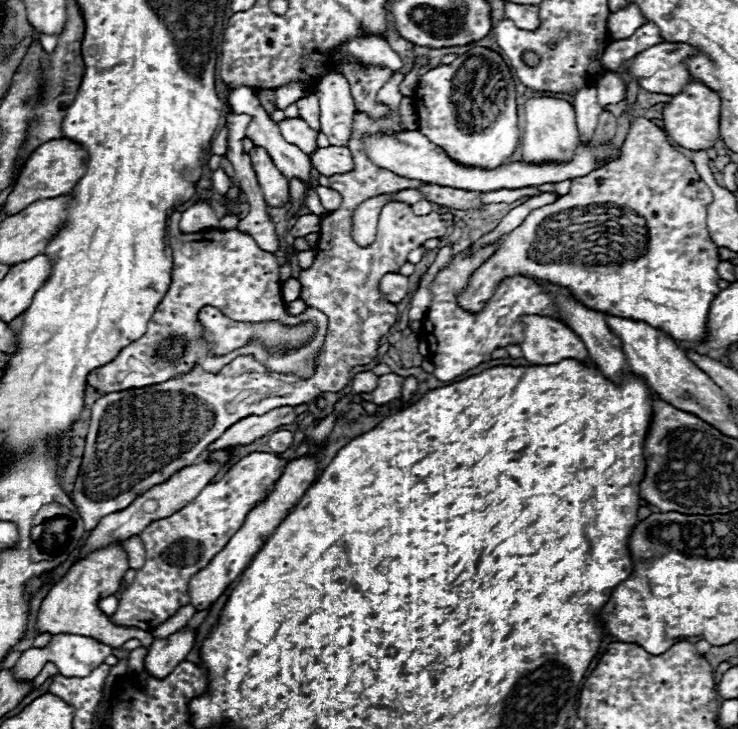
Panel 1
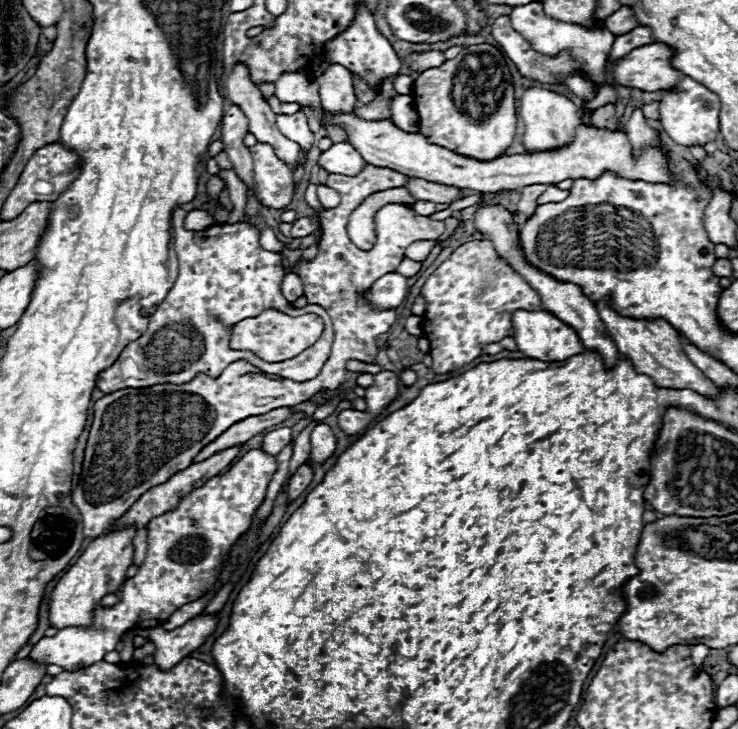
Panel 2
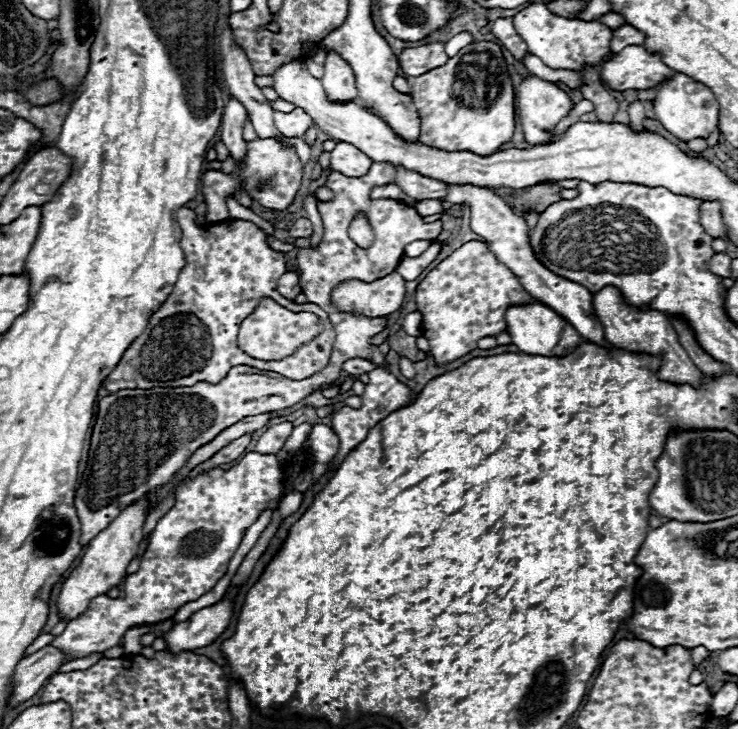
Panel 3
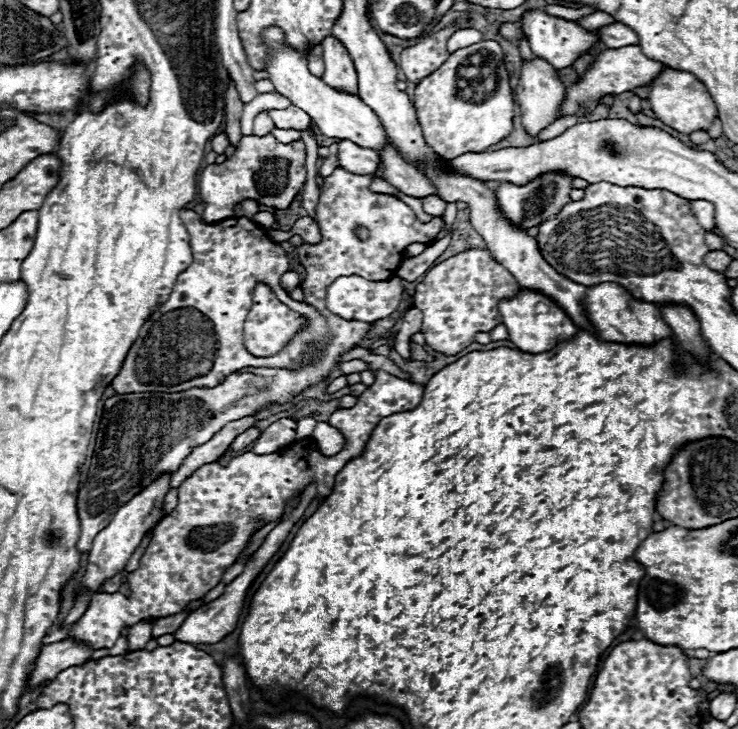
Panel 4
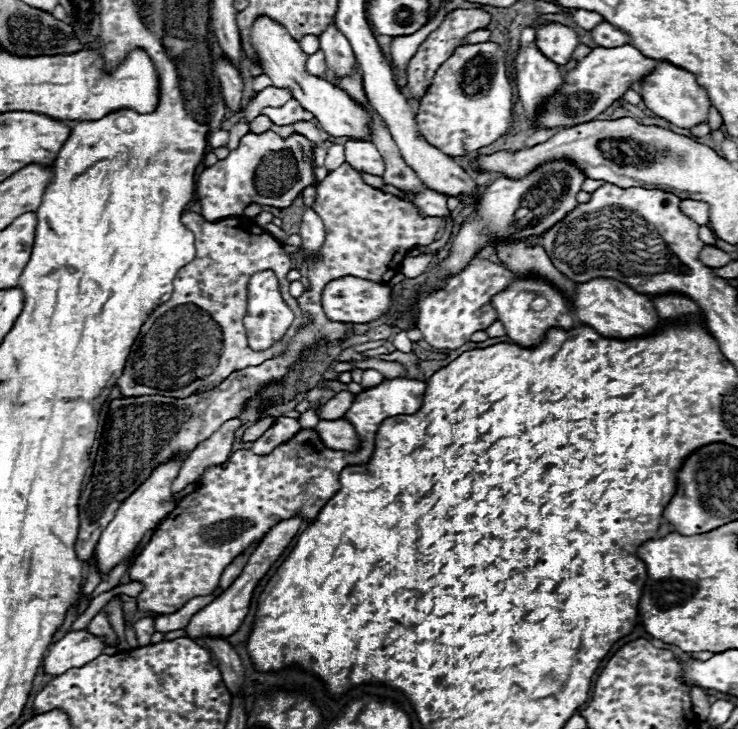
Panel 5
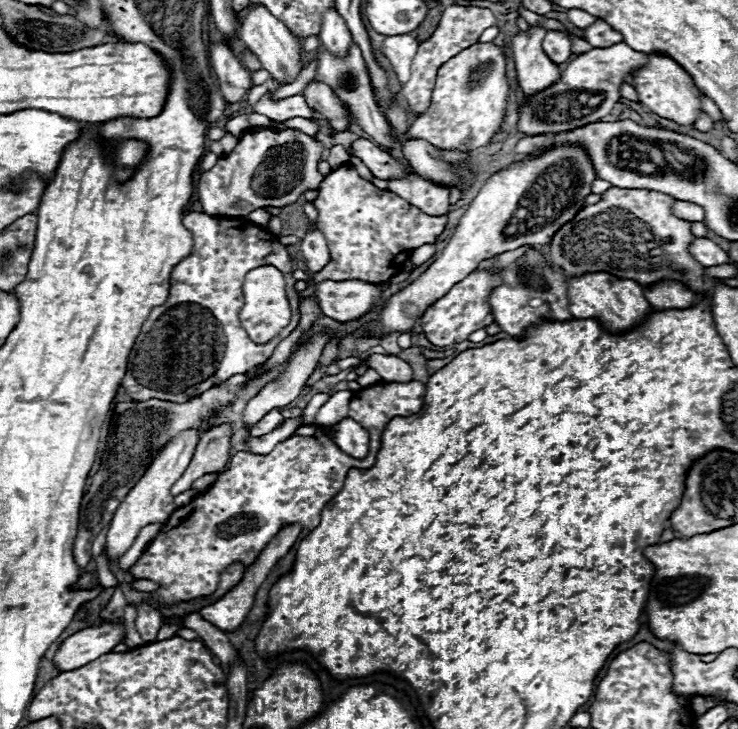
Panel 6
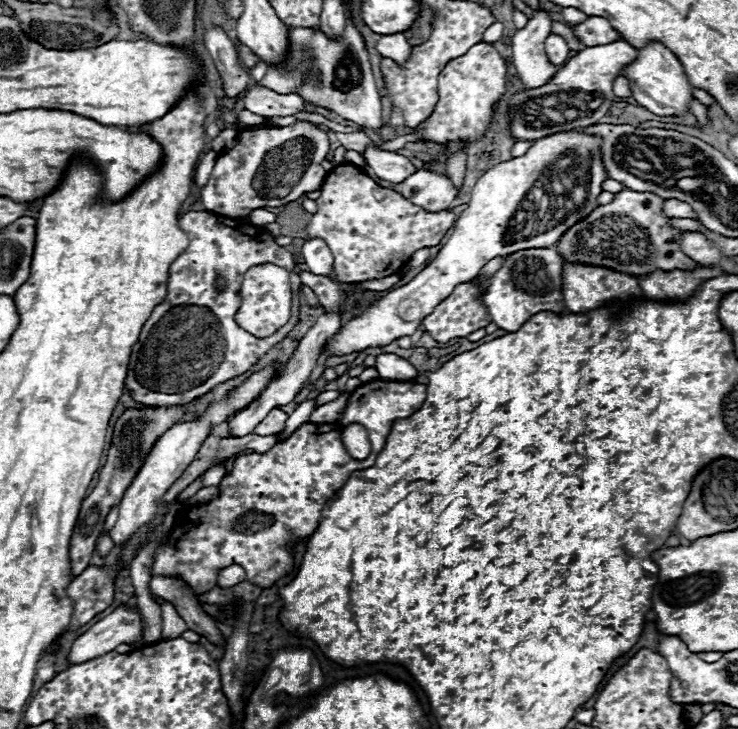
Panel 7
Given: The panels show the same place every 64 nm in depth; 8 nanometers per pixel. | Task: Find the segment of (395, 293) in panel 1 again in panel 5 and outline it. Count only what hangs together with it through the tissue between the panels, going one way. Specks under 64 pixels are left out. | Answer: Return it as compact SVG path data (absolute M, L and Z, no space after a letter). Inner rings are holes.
M344 276L338 280L332 280L326 284L322 292L322 308L326 316L334 322L372 322L378 316L386 314L392 308L392 296L390 296L390 286L388 284L378 284L378 282L368 282L362 278L354 276Z

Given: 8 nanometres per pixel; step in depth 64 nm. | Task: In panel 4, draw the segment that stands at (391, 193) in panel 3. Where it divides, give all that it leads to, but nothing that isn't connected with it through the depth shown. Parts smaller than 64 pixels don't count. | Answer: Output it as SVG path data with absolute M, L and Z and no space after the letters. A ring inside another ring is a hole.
M372 178L370 190L372 190L372 192L380 192L380 194L396 194L396 188L392 188L392 186L390 186L386 180L382 180L382 178Z

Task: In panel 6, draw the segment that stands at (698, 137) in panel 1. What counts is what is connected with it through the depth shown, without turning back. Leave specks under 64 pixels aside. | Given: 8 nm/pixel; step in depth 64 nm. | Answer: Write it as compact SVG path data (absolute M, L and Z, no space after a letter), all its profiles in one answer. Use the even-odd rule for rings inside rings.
M660 52L648 54L648 62L632 74L632 80L634 80L634 90L638 94L640 104L644 104L654 114L674 120L678 124L692 124L696 120L700 112L700 100L698 100L700 90L694 86L688 72L670 56Z

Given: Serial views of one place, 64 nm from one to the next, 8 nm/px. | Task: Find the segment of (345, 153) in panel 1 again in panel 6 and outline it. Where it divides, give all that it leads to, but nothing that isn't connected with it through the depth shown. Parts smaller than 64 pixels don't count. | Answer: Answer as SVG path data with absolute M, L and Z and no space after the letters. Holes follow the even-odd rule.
M356 140L352 146L354 146L352 154L358 156L370 168L370 172L380 180L396 180L396 178L402 178L412 172L410 164L406 160L392 158L388 152L380 150L370 140Z

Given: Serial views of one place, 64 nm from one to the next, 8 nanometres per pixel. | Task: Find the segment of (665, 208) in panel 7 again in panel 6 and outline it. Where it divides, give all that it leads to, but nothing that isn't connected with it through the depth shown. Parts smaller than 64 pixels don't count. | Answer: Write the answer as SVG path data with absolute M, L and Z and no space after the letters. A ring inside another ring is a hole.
M674 200L672 204L672 212L674 216L688 220L688 222L702 222L704 220L704 210L692 202L684 202L684 200Z

